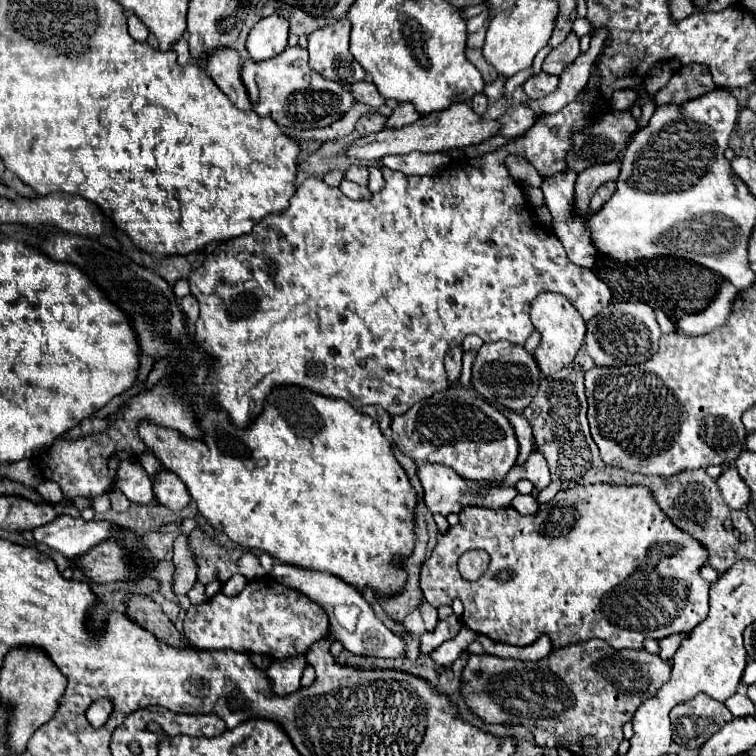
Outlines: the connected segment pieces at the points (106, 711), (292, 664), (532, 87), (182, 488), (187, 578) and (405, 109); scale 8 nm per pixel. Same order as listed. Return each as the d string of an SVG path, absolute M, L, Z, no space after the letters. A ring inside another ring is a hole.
M100 699L96 703L92 703L92 709L88 709L88 719L92 721L94 727L102 727L108 719L112 711L112 703L108 699Z
M296 655L296 657L274 661L268 667L266 675L272 681L272 689L278 695L288 695L300 689L300 677L302 677L304 667L306 667L306 657Z
M540 71L538 75L530 77L526 83L524 83L524 91L530 99L540 99L540 97L546 97L550 95L552 91L556 91L558 87L558 77L556 75L548 75L544 71Z
M160 471L158 475L154 475L152 489L156 501L172 511L180 511L190 503L190 493L186 491L186 485L170 471Z
M178 535L174 539L174 585L172 585L174 593L186 595L196 581L196 573L198 573L198 563L188 543L188 537Z
M400 103L400 105L394 107L392 115L388 117L386 127L400 129L400 127L406 127L406 125L416 123L416 119L422 119L422 115L412 107L412 103Z

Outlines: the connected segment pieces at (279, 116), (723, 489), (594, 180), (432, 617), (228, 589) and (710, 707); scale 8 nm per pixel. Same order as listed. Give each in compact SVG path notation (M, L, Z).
M300 45L286 47L284 53L268 61L254 63L248 59L242 65L242 81L250 95L252 109L260 117L274 119L280 127L294 127L294 129L328 127L356 103L352 91L312 71L312 67L308 65L308 51L302 49Z
M728 467L718 479L716 485L720 487L720 493L724 497L724 503L728 503L728 507L732 509L744 509L746 501L748 501L748 487L746 483L740 479L738 471L734 467Z
M620 159L608 163L608 165L596 165L596 167L588 167L584 169L578 179L576 179L576 209L582 213L588 213L588 203L594 195L594 191L598 187L602 187L604 183L618 179L620 173Z
M424 599L420 601L418 609L420 609L420 615L422 615L424 623L426 623L426 631L434 629L434 627L436 627L436 623L438 623L438 613L436 613L436 609L434 609L430 603L426 603Z
M232 575L232 577L224 583L222 591L224 591L226 595L238 595L238 593L244 589L246 583L248 583L248 579L246 579L244 575Z
M696 695L688 703L672 709L672 739L690 749L702 747L720 727L734 719L724 703L708 699L708 695Z

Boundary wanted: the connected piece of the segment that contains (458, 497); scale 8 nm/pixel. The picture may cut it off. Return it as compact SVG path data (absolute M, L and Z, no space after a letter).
M422 463L418 465L418 479L424 489L424 505L432 513L448 515L448 513L460 513L464 505L482 505L482 507L510 507L512 499L518 495L516 487L506 487L506 489L480 489L474 487L468 479L462 479L456 475L450 467L444 465L432 465L432 463Z

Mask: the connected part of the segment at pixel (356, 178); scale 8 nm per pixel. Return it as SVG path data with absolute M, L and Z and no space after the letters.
M352 165L346 171L346 179L358 183L358 185L366 185L368 183L368 167L366 165Z

